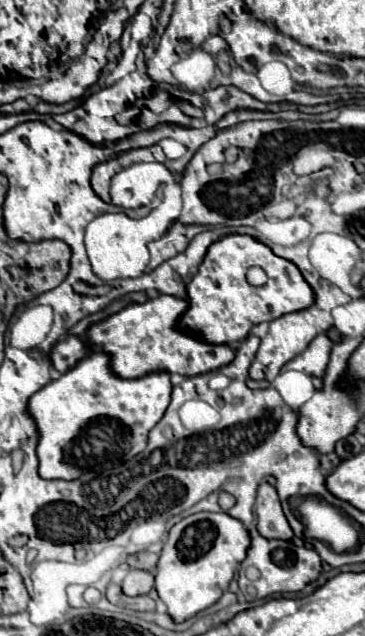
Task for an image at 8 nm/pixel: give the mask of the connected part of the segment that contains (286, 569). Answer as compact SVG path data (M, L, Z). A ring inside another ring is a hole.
M253 531L253 541L247 551L245 561L239 569L238 585L247 597L247 601L265 599L273 593L285 593L285 591L301 591L307 583L315 581L321 573L321 557L307 547L297 547L291 541L281 539L265 539L259 533ZM247 567L255 567L259 571L259 579L249 581L245 575ZM248 589L248 591L247 591Z

